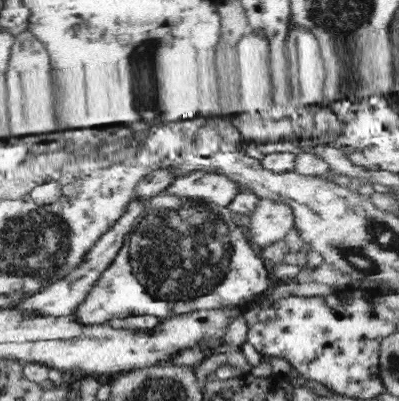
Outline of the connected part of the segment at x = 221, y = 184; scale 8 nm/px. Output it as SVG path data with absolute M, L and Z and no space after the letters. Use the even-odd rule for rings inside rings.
M184 169L177 170L177 180L173 186L168 186L167 191L179 195L187 195L194 200L205 199L213 201L218 205L228 206L235 196L244 188L240 182L229 175L217 171L206 171L203 169L186 172Z

